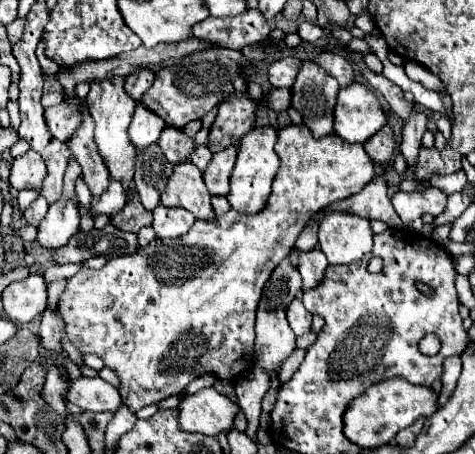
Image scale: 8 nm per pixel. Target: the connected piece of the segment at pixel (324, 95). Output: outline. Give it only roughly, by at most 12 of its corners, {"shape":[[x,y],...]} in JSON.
{"shape":[[305,59],[291,107],[315,137],[333,133],[339,83]]}

